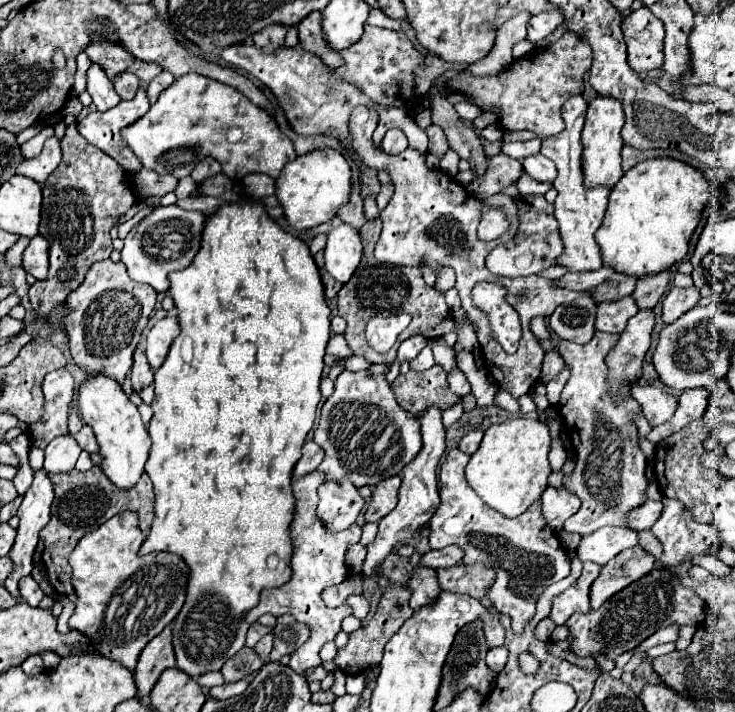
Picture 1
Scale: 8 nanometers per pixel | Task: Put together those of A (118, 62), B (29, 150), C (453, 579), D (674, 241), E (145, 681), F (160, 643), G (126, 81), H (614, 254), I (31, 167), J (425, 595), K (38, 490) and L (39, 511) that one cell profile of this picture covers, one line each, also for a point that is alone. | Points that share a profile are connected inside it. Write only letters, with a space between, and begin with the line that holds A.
A
B
C
D H
E F
G
I
J
K L

